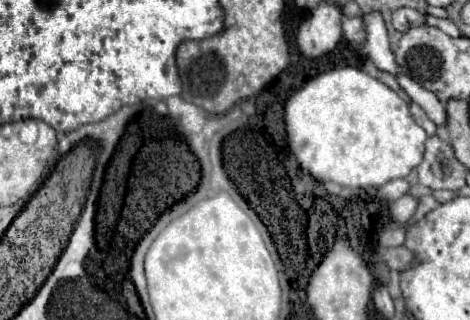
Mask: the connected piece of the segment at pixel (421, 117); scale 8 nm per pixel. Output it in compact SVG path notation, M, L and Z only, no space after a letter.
M410 104L410 112L412 112L412 116L414 116L414 120L428 132L428 136L436 136L436 130L438 130L438 126L424 114L424 110L420 110L420 106L418 104Z

